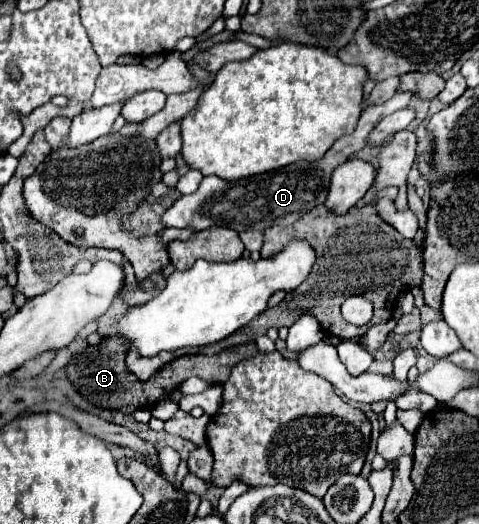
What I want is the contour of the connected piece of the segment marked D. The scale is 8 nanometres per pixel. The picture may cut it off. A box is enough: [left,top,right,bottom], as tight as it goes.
[160,91,414,231]

